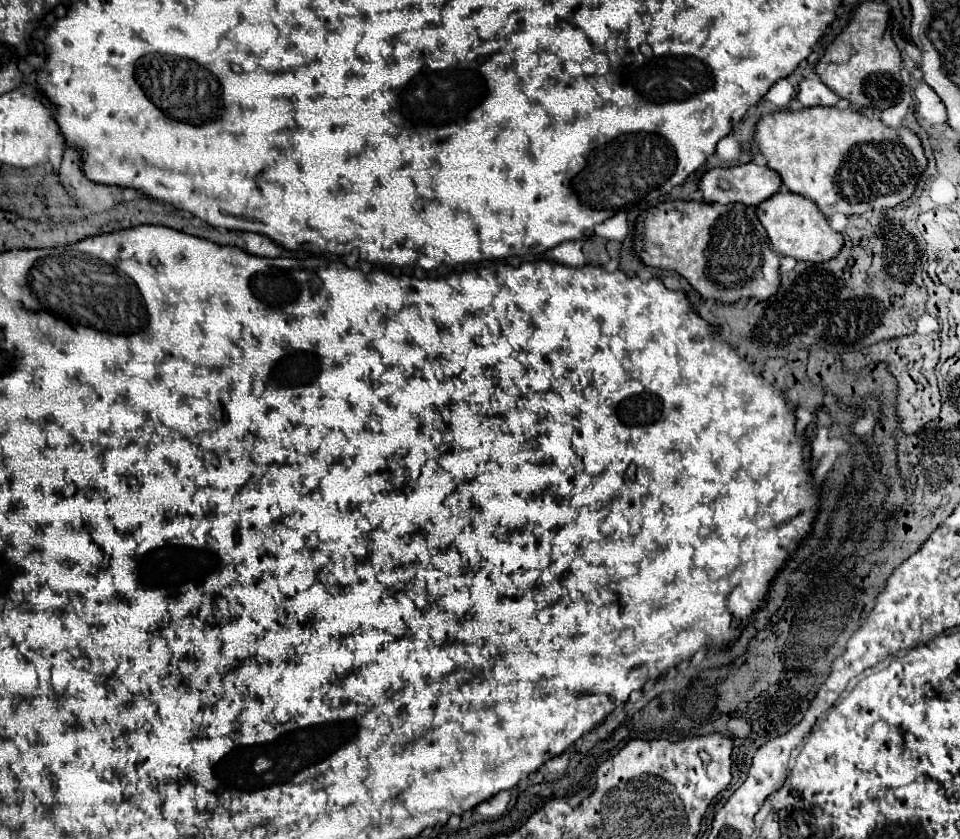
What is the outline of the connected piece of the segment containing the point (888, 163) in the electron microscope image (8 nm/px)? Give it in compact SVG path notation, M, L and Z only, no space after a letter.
M814 106L794 112L778 110L774 114L766 114L758 122L756 142L768 160L768 166L782 176L782 186L814 200L826 218L836 212L850 216L864 210L886 210L898 206L914 194L916 184L928 166L924 146L912 130L900 128L896 132L882 120L868 118L852 108L840 110L836 106Z

